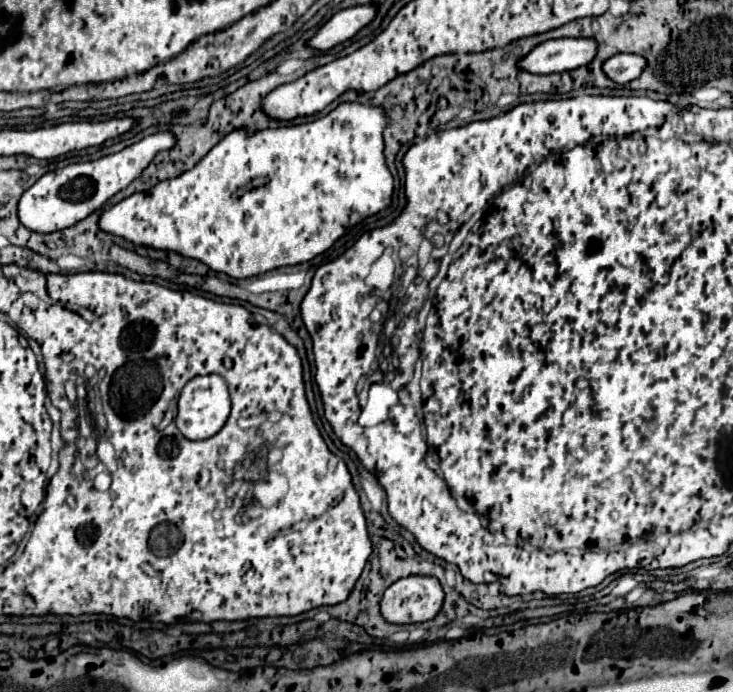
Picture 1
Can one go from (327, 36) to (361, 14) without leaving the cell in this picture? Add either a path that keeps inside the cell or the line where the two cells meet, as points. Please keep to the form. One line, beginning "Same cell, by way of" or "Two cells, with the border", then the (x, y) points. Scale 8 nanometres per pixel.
Same cell, by way of (351, 14)

